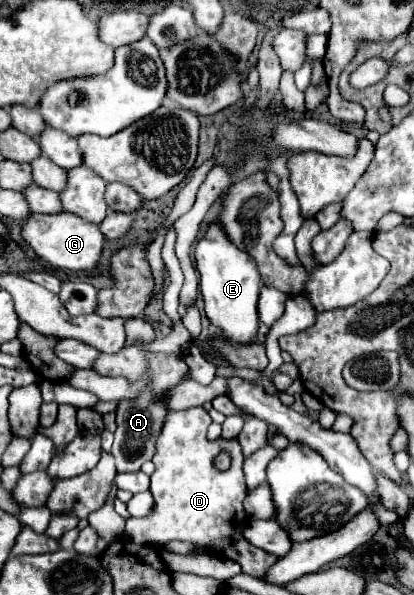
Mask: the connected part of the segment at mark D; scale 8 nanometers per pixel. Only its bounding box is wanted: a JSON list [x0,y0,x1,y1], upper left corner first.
[124,407,276,577]

